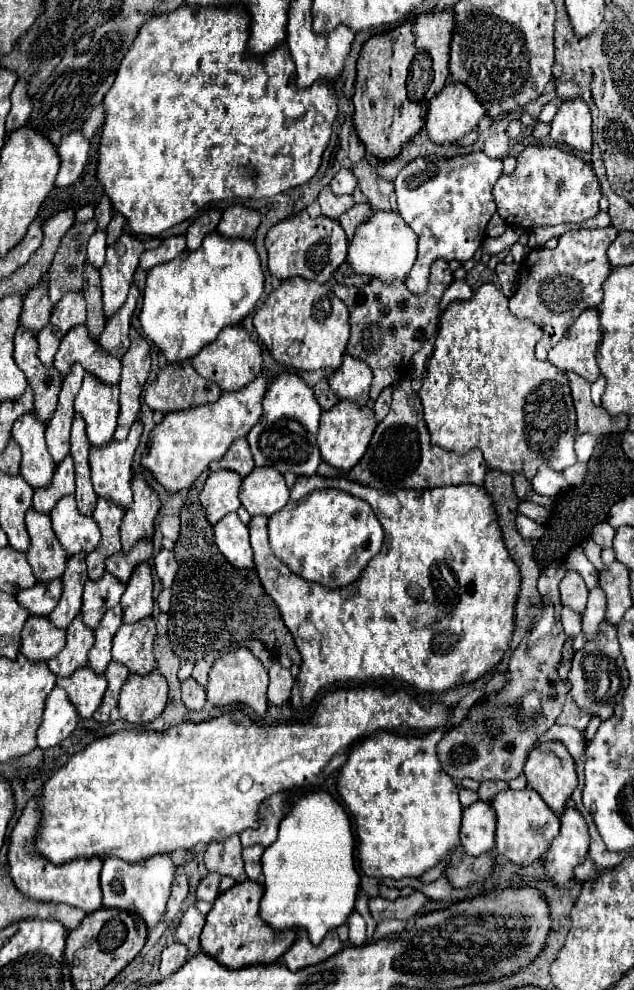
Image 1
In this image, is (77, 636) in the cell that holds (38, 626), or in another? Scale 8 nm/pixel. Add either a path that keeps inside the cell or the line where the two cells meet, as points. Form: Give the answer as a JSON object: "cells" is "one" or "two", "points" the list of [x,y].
{"cells":"two","points":[[47,662],[49,660],[52,660],[52,657],[59,655],[60,651],[64,648],[67,637],[66,629]]}

